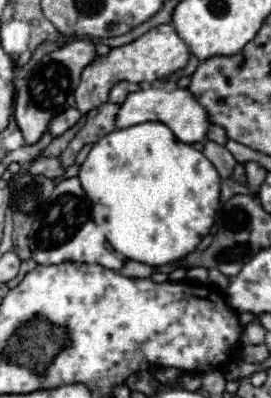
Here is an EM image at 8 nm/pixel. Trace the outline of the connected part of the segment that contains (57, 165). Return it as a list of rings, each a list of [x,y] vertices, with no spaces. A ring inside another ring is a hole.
[[[41,155],[39,159],[33,161],[31,173],[45,173],[45,177],[63,177],[65,167],[61,165],[59,157],[47,157],[47,155]]]

